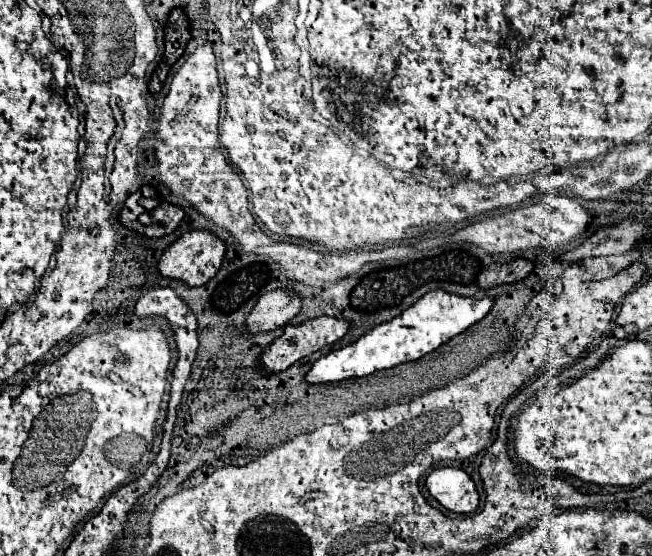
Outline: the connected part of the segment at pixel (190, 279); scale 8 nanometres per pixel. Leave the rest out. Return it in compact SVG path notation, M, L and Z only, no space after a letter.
M208 230L186 232L168 250L164 250L164 254L160 256L160 262L158 262L158 272L160 272L160 276L180 280L190 288L204 286L214 278L214 274L222 266L224 252L226 252L224 242L220 238L216 238L212 232L208 232Z

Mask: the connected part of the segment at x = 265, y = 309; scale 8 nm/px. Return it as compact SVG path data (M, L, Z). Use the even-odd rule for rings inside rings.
M286 290L266 292L248 314L242 336L248 338L258 332L272 332L276 328L284 328L300 312L300 306L302 298Z

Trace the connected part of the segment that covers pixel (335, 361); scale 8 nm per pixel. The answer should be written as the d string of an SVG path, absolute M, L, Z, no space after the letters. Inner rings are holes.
M432 290L430 294L422 296L414 306L404 310L400 316L396 316L390 322L384 322L370 332L366 332L358 342L334 350L326 356L326 360L316 360L310 372L306 374L308 384L330 384L330 382L342 382L350 378L366 378L374 372L394 368L404 362L414 362L426 356L428 352L434 352L438 346L446 344L456 334L464 332L468 326L482 320L488 310L492 308L492 298L462 298L448 294L444 290Z

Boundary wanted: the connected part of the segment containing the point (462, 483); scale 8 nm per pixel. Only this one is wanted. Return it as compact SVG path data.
M436 468L426 478L426 488L446 510L472 514L478 508L478 492L472 478L460 468Z

